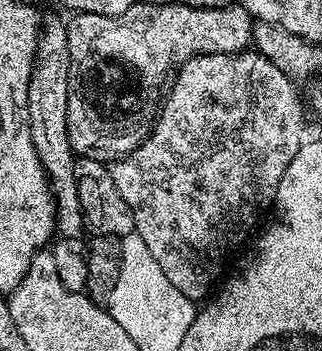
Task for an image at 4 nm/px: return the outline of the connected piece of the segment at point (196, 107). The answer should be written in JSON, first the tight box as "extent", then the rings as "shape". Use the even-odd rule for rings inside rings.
{"extent":[111,49,306,301],"shape":[[[255,49],[240,51],[237,55],[226,53],[196,55],[181,63],[175,72],[167,88],[160,114],[156,117],[156,126],[152,128],[152,133],[146,142],[111,164],[114,185],[118,185],[118,193],[122,193],[126,205],[130,205],[134,213],[135,234],[140,235],[142,241],[146,241],[154,261],[158,261],[158,265],[162,265],[162,273],[170,277],[170,285],[174,285],[174,289],[178,289],[178,293],[182,293],[188,299],[204,301],[209,298],[210,292],[217,286],[216,278],[219,277],[228,254],[251,233],[252,226],[260,219],[260,214],[267,207],[269,210],[273,206],[276,190],[282,181],[282,173],[286,173],[286,165],[294,161],[294,153],[298,153],[300,146],[306,142],[306,135],[304,135],[304,107],[306,111],[306,105],[305,102],[303,105],[300,101],[296,88],[298,88],[297,84],[289,79],[286,73],[282,73],[278,66],[272,64],[267,57],[260,55]]]}

